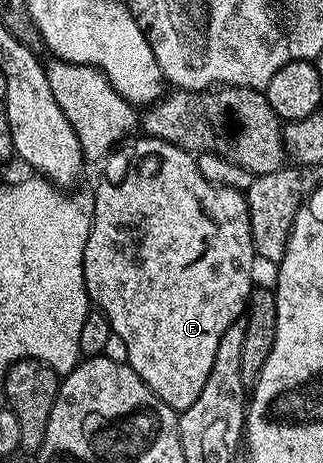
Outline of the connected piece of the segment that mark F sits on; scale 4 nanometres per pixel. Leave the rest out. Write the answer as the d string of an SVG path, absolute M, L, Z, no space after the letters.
M140 138L140 141L132 148L132 165L129 166L128 173L117 184L100 184L94 188L92 225L90 238L86 241L84 258L84 281L88 299L99 311L106 314L112 327L112 334L126 342L127 364L135 370L138 378L142 378L142 382L146 382L146 386L150 386L153 394L162 398L166 406L176 409L177 413L186 411L194 402L194 398L202 394L202 386L206 386L210 366L214 366L214 354L218 350L218 342L222 342L222 334L226 334L226 330L230 330L230 326L245 315L248 298L252 295L254 287L252 267L255 264L258 264L258 257L250 230L247 195L233 188L214 186L206 182L206 178L202 178L202 170L198 170L195 155L189 149L180 147L179 144Z

